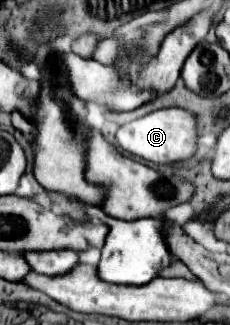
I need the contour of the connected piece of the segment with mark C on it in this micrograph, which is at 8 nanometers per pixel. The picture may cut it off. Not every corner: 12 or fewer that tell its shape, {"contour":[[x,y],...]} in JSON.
{"contour":[[158,109],[116,139],[156,165],[196,153],[196,115]]}

